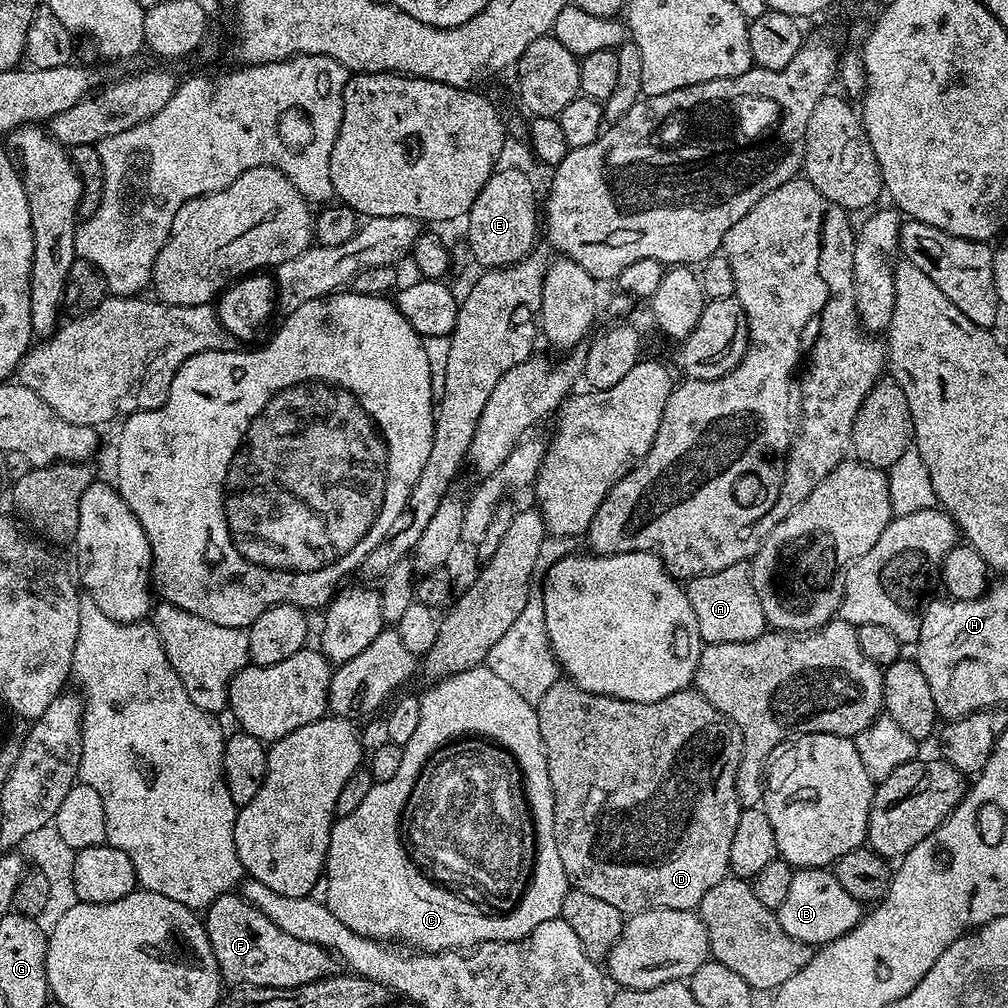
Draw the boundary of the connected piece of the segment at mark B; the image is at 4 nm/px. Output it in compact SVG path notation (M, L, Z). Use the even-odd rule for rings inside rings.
M801 868L794 871L787 897L778 911L782 929L798 942L819 946L842 938L862 919L862 904L842 888L828 868Z

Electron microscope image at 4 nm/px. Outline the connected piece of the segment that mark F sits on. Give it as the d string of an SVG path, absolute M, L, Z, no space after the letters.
M235 891L219 896L206 910L203 921L220 975L232 986L293 988L321 980L337 971L333 953L314 942L302 942L302 938L286 934L286 930L274 926L262 910Z

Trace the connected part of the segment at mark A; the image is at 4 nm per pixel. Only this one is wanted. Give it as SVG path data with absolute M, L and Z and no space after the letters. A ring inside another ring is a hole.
M738 564L714 574L691 577L686 591L694 606L700 639L704 644L750 642L769 627L753 573L746 569L744 564Z

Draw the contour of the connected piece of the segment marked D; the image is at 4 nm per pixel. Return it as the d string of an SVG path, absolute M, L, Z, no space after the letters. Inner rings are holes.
M561 678L550 686L550 690L546 690L546 694L542 694L534 707L546 750L546 766L550 766L550 786L554 786L554 838L558 842L558 854L562 857L569 885L586 894L594 894L594 898L602 898L602 902L610 902L614 910L625 914L650 908L699 909L702 898L730 872L730 842L742 811L736 789L738 762L742 762L744 745L742 730L738 730L736 723L723 716L705 696L691 687L683 688L681 692L670 694L670 698L662 698L658 702L626 702L613 696L587 692L573 680Z

